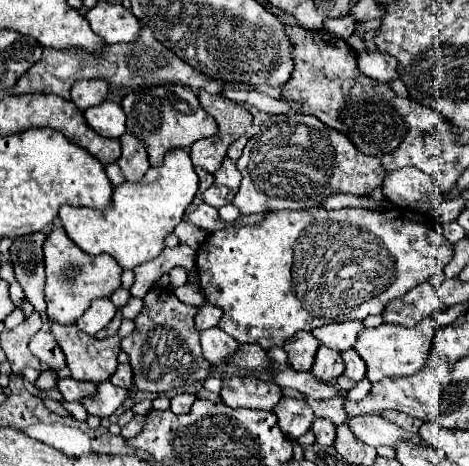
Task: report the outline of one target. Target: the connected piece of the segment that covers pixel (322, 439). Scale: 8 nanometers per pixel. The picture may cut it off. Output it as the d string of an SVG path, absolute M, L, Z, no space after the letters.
M315 419L313 421L313 433L315 433L319 445L333 445L333 441L335 441L335 423L331 423L329 419Z

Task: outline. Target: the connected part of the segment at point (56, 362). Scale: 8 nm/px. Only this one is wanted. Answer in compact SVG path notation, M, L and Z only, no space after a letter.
M47 325L33 335L33 339L29 341L29 349L45 367L51 367L55 371L65 369L65 355L59 343L55 343L55 337L51 335L51 329Z

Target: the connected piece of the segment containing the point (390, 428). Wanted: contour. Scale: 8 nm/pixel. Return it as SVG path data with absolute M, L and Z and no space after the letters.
M379 413L355 415L347 421L347 427L355 433L357 439L361 439L363 443L367 443L371 447L379 447L379 445L395 447L395 443L399 439L409 439L409 441L421 443L419 435L411 435L411 433L403 431L395 423L389 423L387 419L383 419Z

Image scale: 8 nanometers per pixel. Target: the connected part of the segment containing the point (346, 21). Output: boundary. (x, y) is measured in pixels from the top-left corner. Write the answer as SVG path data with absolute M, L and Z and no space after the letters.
M343 15L343 17L329 17L325 19L325 29L341 39L349 39L357 27L357 21L351 15Z

